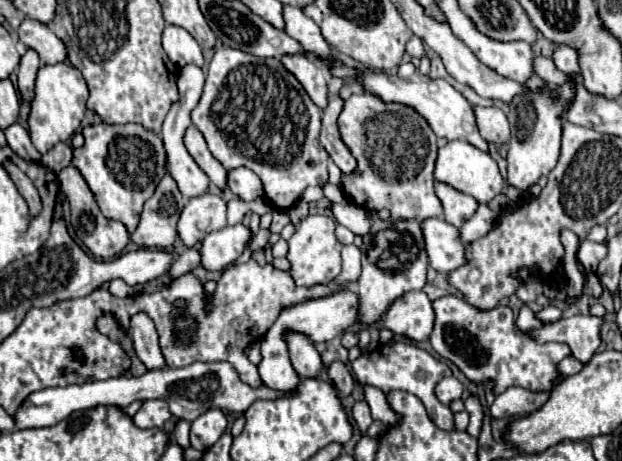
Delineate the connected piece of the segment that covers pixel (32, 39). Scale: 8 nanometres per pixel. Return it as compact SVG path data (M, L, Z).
M24 19L18 27L18 37L26 47L34 49L44 63L54 65L68 59L68 47L64 41L60 41L60 37L56 37L56 33L40 21Z

